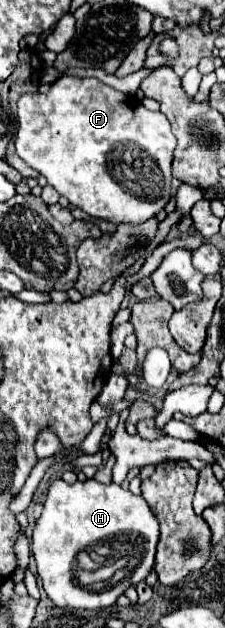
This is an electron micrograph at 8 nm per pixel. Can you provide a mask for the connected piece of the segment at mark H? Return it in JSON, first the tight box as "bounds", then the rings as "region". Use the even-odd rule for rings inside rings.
{"bounds":[32,479,158,609],"region":[[[58,479],[50,485],[44,511],[36,521],[32,535],[32,553],[38,565],[38,577],[42,579],[44,591],[54,601],[56,607],[72,607],[72,609],[102,609],[114,605],[118,595],[122,595],[130,585],[146,579],[154,565],[154,553],[158,543],[158,521],[152,515],[146,501],[116,483],[98,483],[94,479],[86,479],[84,483],[76,481],[68,485]],[[118,537],[110,549],[110,569],[120,575],[112,575],[110,581],[96,581],[94,589],[82,587],[76,581],[74,559],[78,551],[88,545]]]}

